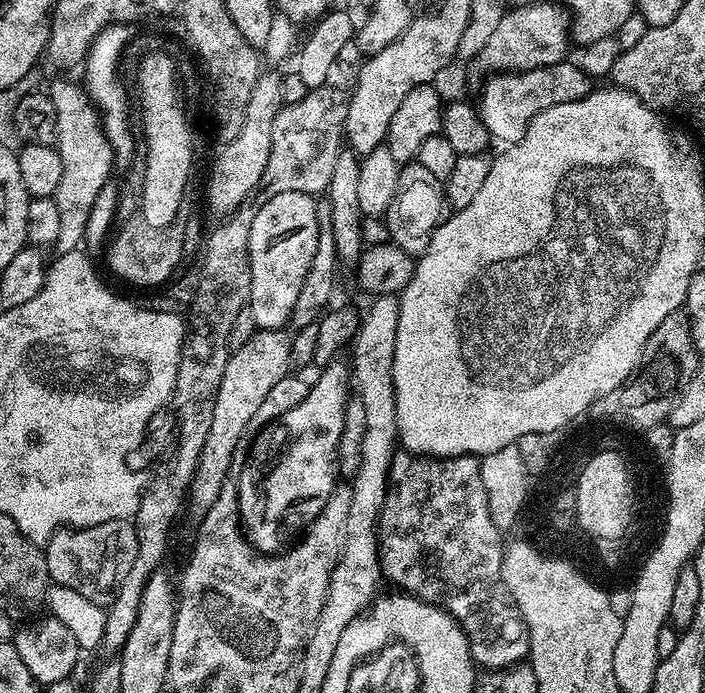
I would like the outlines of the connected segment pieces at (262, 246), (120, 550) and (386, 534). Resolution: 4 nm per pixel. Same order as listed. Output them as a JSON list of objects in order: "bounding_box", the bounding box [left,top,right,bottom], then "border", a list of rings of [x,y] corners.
[{"bounding_box":[247,190,319,330],"border":[[[294,190],[287,194],[274,194],[274,198],[270,198],[258,214],[254,214],[248,243],[250,298],[247,307],[254,310],[257,329],[280,330],[291,321],[294,302],[298,302],[298,293],[302,291],[302,282],[306,282],[306,278],[302,278],[302,274],[286,274],[286,270],[294,268],[296,262],[314,262],[314,258],[268,258],[268,250],[276,250],[276,254],[288,250],[286,240],[302,230],[308,230],[308,234],[319,234],[317,203],[313,193]]]},{"bounding_box":[44,519,138,603],"border":[[[122,519],[98,523],[97,526],[60,529],[44,548],[48,574],[53,585],[72,588],[96,603],[105,603],[129,574],[138,556],[138,536],[135,523]]]},{"bounding_box":[378,450,530,670],"border":[[[396,450],[392,454],[392,464],[388,467],[388,493],[386,498],[382,502],[382,510],[380,511],[380,522],[378,525],[378,539],[380,542],[380,569],[385,577],[388,576],[397,584],[397,589],[403,590],[407,595],[417,596],[418,599],[426,601],[427,604],[433,604],[438,606],[442,611],[449,612],[451,616],[460,623],[460,629],[466,634],[468,639],[468,645],[472,651],[472,659],[481,669],[493,670],[493,669],[508,669],[515,668],[521,662],[527,661],[530,656],[530,649],[528,646],[528,623],[522,618],[520,613],[520,607],[516,605],[516,599],[513,598],[511,594],[508,593],[508,587],[504,584],[504,578],[502,576],[502,570],[500,569],[500,564],[504,560],[504,550],[506,547],[506,540],[500,537],[501,529],[495,522],[492,521],[492,515],[490,514],[490,508],[488,506],[488,495],[486,494],[486,486],[482,486],[482,470],[480,469],[480,460],[475,456],[445,456],[443,458],[421,458],[419,456],[413,456],[410,452],[405,452],[403,450]]]}]

